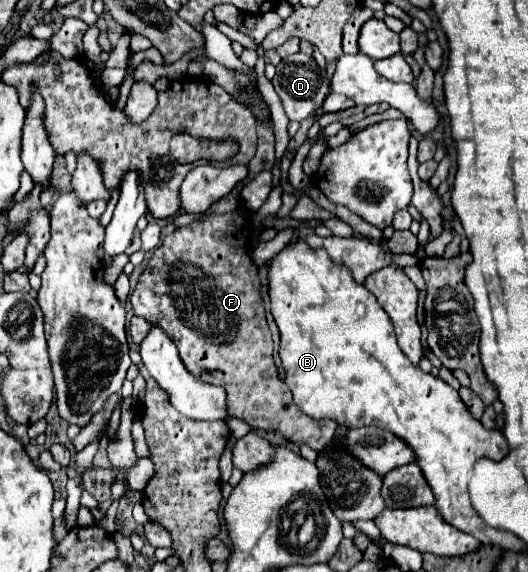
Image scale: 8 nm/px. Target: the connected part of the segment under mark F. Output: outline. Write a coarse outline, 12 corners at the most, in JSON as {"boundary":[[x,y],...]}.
{"boundary":[[239,192],[165,236],[131,292],[253,430],[319,452],[273,360]]}

